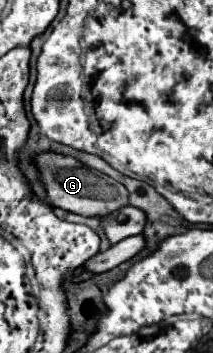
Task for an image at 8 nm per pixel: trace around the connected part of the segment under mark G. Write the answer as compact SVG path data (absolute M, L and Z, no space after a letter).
M41 153L35 155L33 159L41 171L41 179L47 187L47 199L53 207L61 207L65 211L83 217L107 217L107 213L113 213L129 205L129 191L123 183L117 183L109 175L85 167L81 161L73 157L65 157L57 153Z

